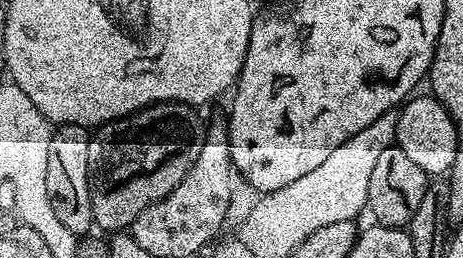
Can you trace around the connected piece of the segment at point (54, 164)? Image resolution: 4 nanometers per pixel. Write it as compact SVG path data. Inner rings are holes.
M72 123L60 126L52 134L49 141L49 162L45 168L45 189L49 197L49 205L53 205L53 213L57 213L57 221L65 225L76 237L83 237L87 230L92 230L95 218L89 201L89 185L87 184L87 162L89 161L89 131L86 127L78 127Z

